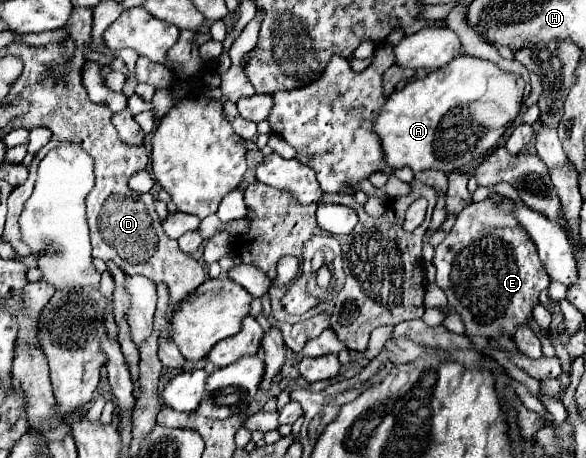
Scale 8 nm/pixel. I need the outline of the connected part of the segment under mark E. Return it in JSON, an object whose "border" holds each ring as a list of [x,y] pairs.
{"border":[[[489,201],[471,203],[465,207],[443,243],[435,247],[433,265],[437,267],[435,283],[445,291],[449,305],[461,315],[467,335],[491,339],[499,333],[513,335],[513,331],[527,323],[533,307],[539,303],[539,293],[549,287],[549,275],[537,257],[537,249],[521,225],[507,209],[489,209]]]}

